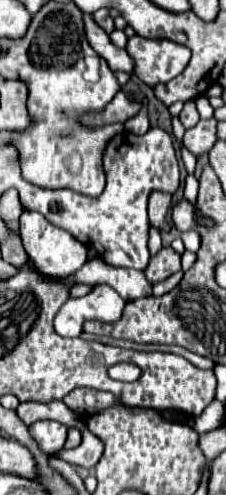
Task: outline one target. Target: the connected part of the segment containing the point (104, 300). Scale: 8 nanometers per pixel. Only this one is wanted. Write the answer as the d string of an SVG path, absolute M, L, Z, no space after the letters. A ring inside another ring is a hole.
M97 285L85 297L69 299L55 315L55 331L61 337L79 337L83 333L83 323L97 319L97 321L117 321L125 301L121 295L111 289L109 285Z

